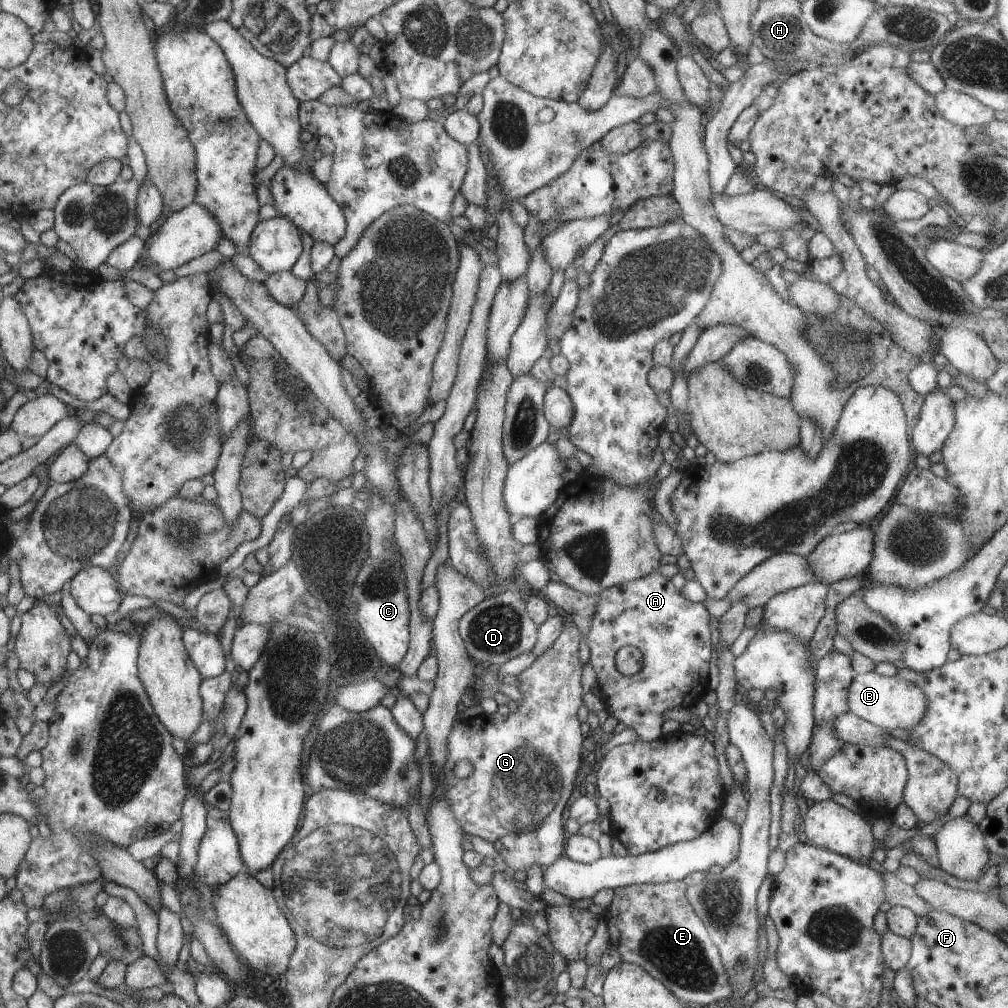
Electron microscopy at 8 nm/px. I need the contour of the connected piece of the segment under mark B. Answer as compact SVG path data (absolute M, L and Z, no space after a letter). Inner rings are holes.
M874 671L857 674L849 686L847 703L850 712L888 732L896 728L914 728L926 714L926 693L915 683L896 674L885 677Z

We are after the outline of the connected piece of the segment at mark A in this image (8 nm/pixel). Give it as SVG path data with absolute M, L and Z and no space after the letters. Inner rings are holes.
M661 571L652 572L641 579L627 582L618 586L613 586L603 590L599 594L599 603L597 609L595 610L595 617L592 619L590 630L587 634L587 644L591 652L590 663L593 666L597 674L597 685L602 691L602 698L606 701L606 706L611 712L611 715L616 717L620 722L624 722L626 726L634 728L635 732L640 736L640 739L643 741L653 741L662 735L662 713L665 710L670 710L676 708L676 706L681 707L693 707L698 701L702 699L704 694L710 689L708 670L710 670L710 658L712 658L712 636L710 635L710 614L708 610L704 607L702 603L693 603L689 600L686 600L681 594L680 591L676 589L676 586L670 581L670 578L667 574L662 573ZM624 647L636 647L641 651L644 656L644 666L643 670L636 673L635 675L623 675L615 665L615 656L616 653Z

